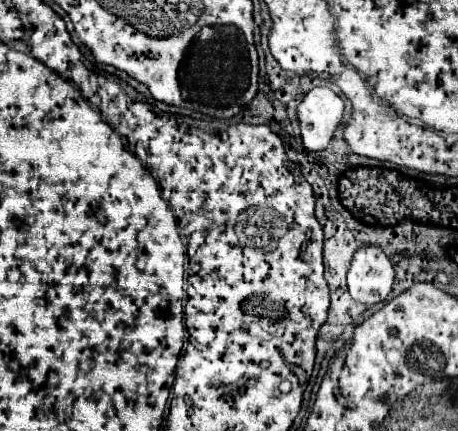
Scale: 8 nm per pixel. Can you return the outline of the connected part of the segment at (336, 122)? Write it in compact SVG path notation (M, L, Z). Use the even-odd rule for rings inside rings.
M329 87L311 89L297 107L303 147L323 151L343 121L345 101Z

